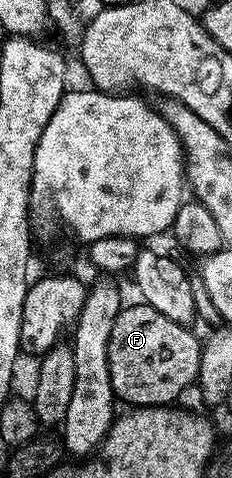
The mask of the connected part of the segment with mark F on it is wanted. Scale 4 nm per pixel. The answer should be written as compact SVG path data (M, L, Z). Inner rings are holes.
M138 304L138 306L125 305L119 316L114 320L114 332L110 332L108 345L108 359L110 360L110 380L112 393L121 403L129 402L132 408L142 406L168 406L188 385L196 382L200 371L201 339L195 338L188 326L175 323L167 316L162 316L154 308Z

